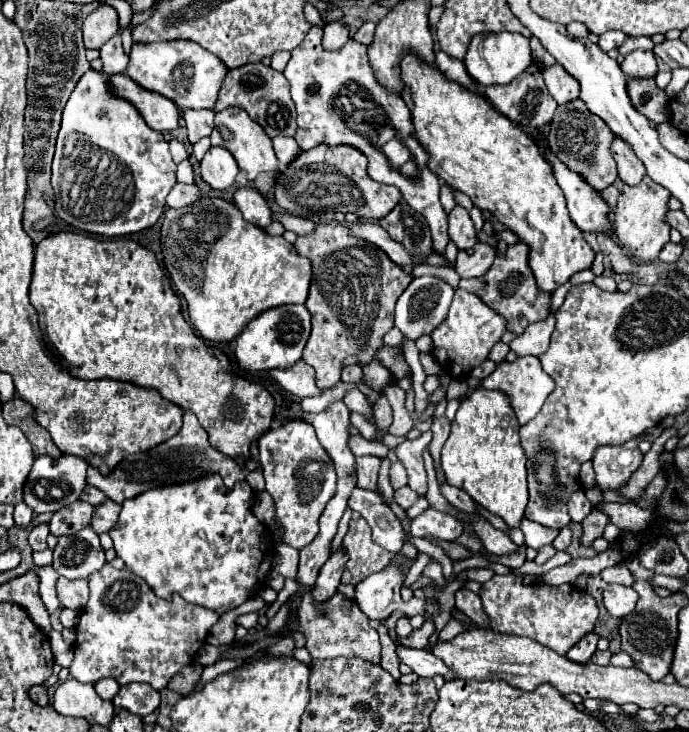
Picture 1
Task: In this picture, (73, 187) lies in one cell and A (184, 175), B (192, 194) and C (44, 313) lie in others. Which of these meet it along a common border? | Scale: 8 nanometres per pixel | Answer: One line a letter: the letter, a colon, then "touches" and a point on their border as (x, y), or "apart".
A: touches (175, 174)
B: touches (168, 194)
C: touches (117, 237)

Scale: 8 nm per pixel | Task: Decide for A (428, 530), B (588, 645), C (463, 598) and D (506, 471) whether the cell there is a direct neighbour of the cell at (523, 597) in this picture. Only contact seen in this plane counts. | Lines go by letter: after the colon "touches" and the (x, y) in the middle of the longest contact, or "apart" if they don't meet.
A: apart
B: touches (578, 641)
C: touches (483, 610)
D: apart

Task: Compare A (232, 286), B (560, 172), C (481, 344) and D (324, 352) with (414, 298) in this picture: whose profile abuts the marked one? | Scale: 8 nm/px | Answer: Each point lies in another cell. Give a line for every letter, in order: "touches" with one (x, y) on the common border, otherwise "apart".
A: apart
B: apart
C: touches (446, 315)
D: touches (398, 299)

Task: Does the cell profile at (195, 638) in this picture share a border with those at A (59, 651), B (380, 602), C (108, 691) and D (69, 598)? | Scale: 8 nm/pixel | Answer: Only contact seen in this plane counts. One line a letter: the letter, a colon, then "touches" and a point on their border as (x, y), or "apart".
A: touches (72, 657)
B: apart
C: touches (108, 677)
D: touches (87, 594)

